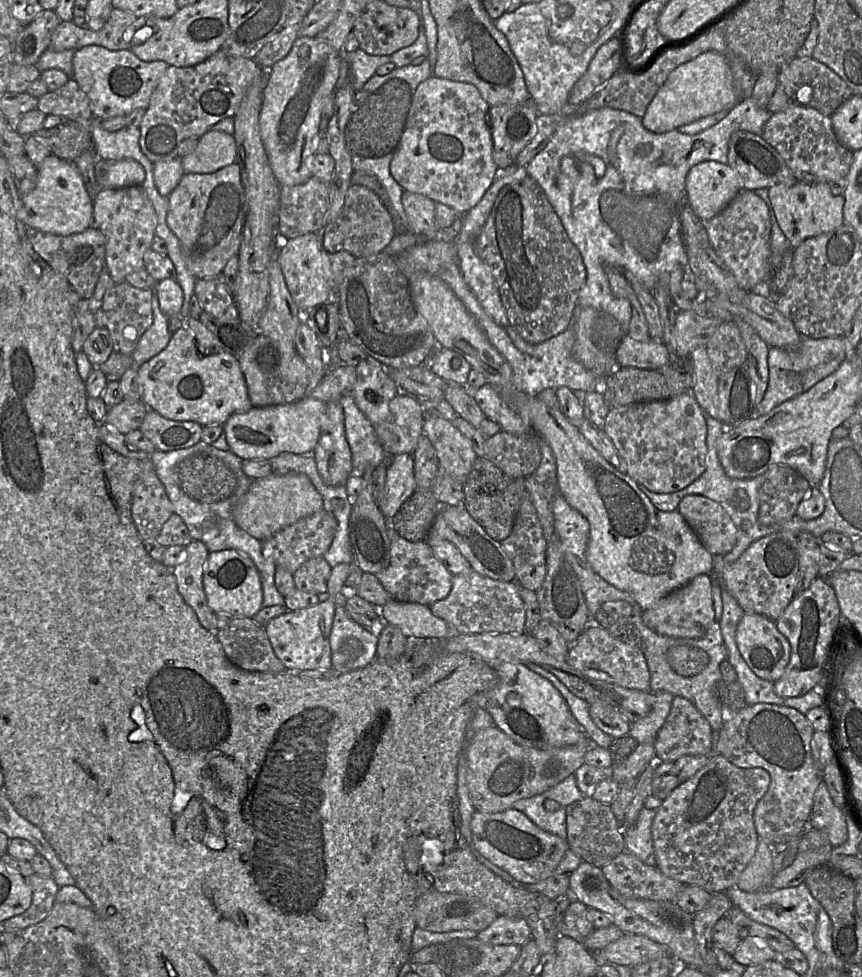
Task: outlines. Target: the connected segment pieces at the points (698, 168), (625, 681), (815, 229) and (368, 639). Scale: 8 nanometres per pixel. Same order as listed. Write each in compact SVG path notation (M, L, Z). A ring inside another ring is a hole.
M717 161L695 165L686 178L688 204L704 223L720 213L742 190L738 173Z
M596 624L589 625L576 642L570 645L566 661L591 679L617 684L629 689L650 690L651 676L641 647L613 637Z
M797 181L793 185L778 184L768 188L768 197L770 211L792 248L796 248L808 238L828 233L845 224L844 197L833 195L828 183Z
M336 606L329 637L332 669L344 674L376 661L378 636L353 621L346 607Z

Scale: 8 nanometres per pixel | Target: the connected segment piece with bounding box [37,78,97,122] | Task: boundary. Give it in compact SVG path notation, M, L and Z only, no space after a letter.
M69 78L62 87L39 97L37 109L46 115L70 120L89 122L97 119L91 112L89 98L73 78Z

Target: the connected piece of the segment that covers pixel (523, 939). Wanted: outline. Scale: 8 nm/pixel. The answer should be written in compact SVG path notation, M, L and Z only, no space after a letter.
M498 916L477 938L486 944L515 944L522 946L532 938L532 931L524 917Z

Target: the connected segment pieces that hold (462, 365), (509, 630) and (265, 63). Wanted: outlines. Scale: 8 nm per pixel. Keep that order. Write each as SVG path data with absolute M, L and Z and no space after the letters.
M441 349L430 358L429 368L445 382L466 386L472 367L458 352Z
M470 572L452 576L449 594L431 604L431 612L444 620L458 634L524 634L525 604L519 595L517 582L503 582Z
M301 23L289 25L266 43L254 58L258 67L268 70L283 59L290 52L293 42L298 37L300 26Z

